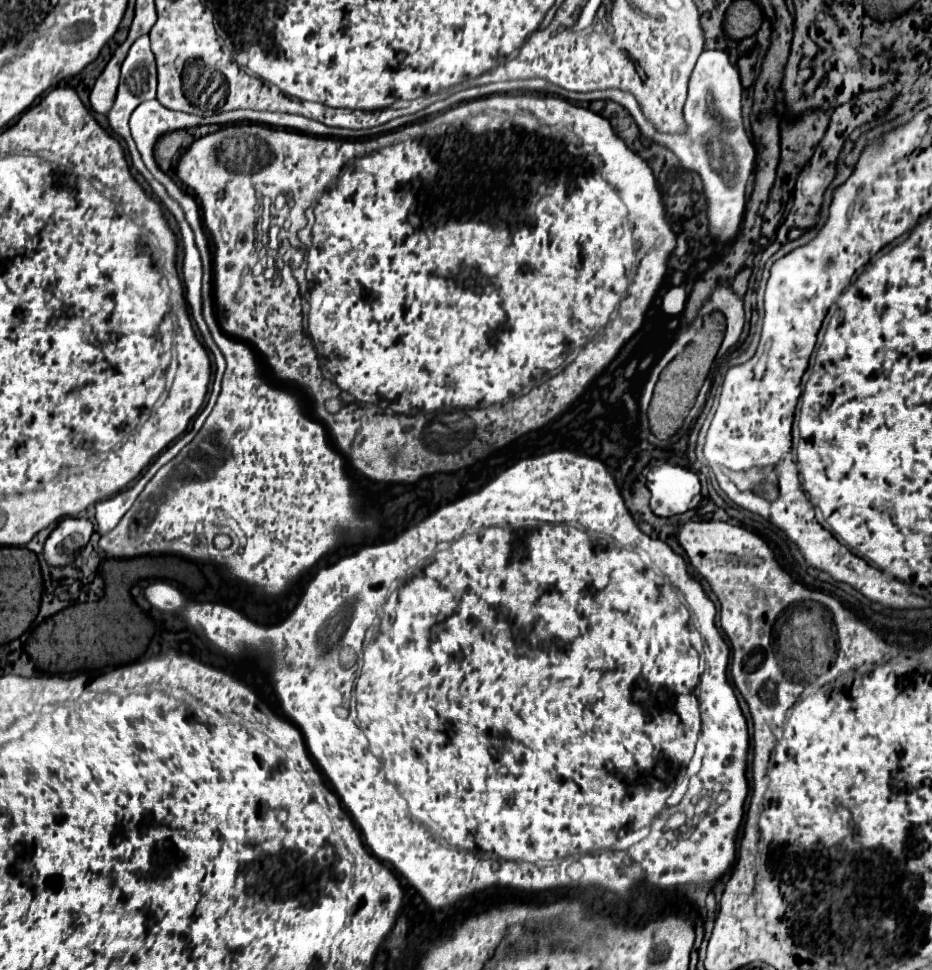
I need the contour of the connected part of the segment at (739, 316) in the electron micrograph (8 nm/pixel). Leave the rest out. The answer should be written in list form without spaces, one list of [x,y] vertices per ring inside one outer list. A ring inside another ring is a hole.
[[[720,284],[718,290],[712,294],[710,302],[706,302],[702,306],[698,316],[702,316],[702,312],[710,314],[713,309],[719,310],[725,316],[726,330],[724,330],[724,341],[722,344],[728,351],[731,347],[736,346],[743,331],[745,323],[743,300],[740,300],[726,284]]]

